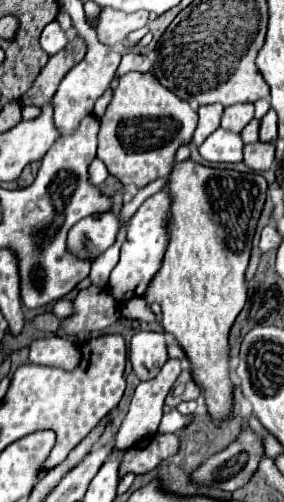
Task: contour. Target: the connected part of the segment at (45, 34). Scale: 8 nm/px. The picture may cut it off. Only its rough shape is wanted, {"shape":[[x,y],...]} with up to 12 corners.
{"shape":[[58,22],[42,30],[40,44],[52,56],[68,44]]}

